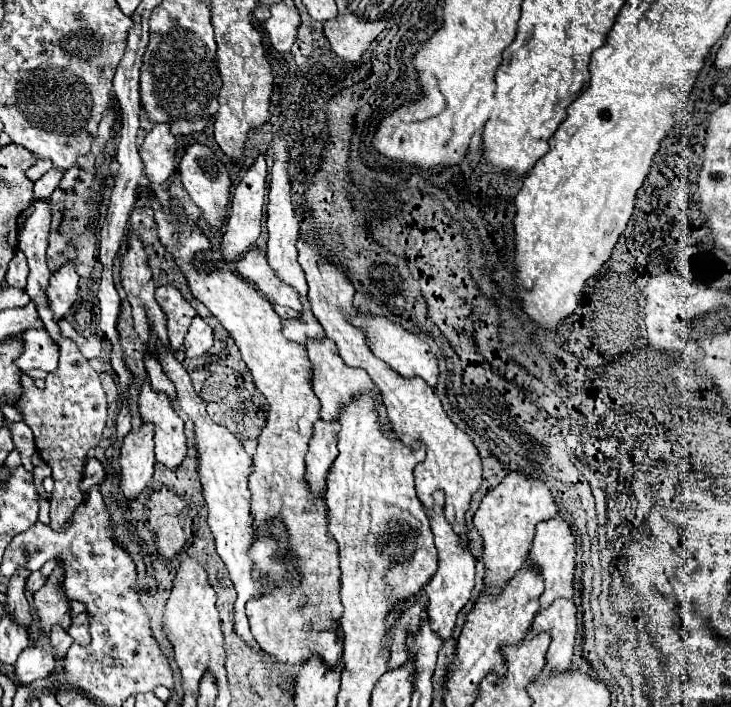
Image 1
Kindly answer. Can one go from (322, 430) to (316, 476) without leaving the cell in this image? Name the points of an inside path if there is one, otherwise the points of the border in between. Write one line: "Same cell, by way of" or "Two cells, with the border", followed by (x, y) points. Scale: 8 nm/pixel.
Same cell, by way of (324, 453)

